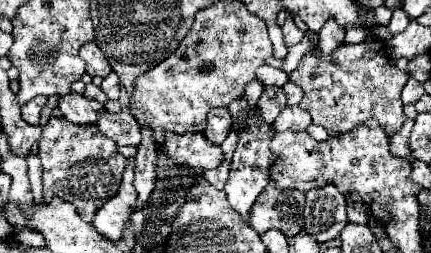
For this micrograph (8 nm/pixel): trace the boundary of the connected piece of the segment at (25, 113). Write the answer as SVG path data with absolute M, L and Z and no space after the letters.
M39 95L39 97L31 99L29 103L25 103L21 107L23 121L27 121L29 125L39 125L39 115L41 115L41 109L43 109L45 103L47 103L47 97L43 97L43 95Z

